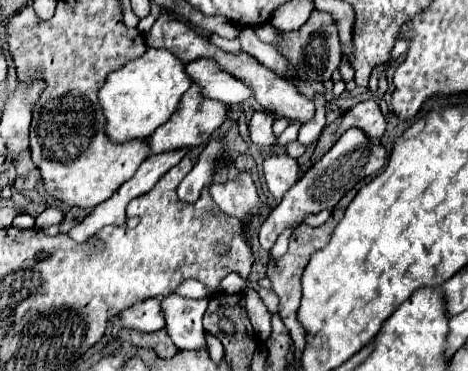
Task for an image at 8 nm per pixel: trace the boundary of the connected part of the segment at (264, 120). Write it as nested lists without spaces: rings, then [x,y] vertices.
[[[256,111],[252,115],[252,121],[248,123],[248,131],[250,131],[250,139],[256,145],[270,145],[274,143],[274,115],[268,111]]]

